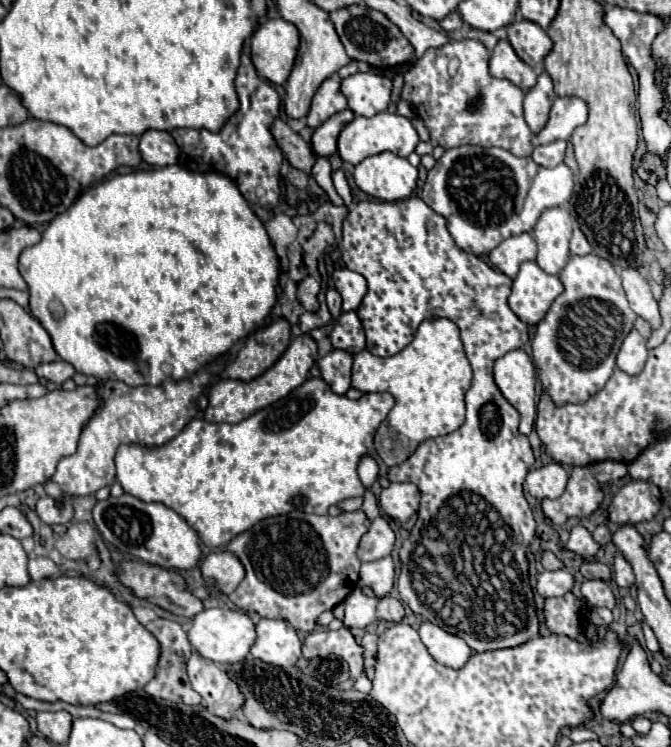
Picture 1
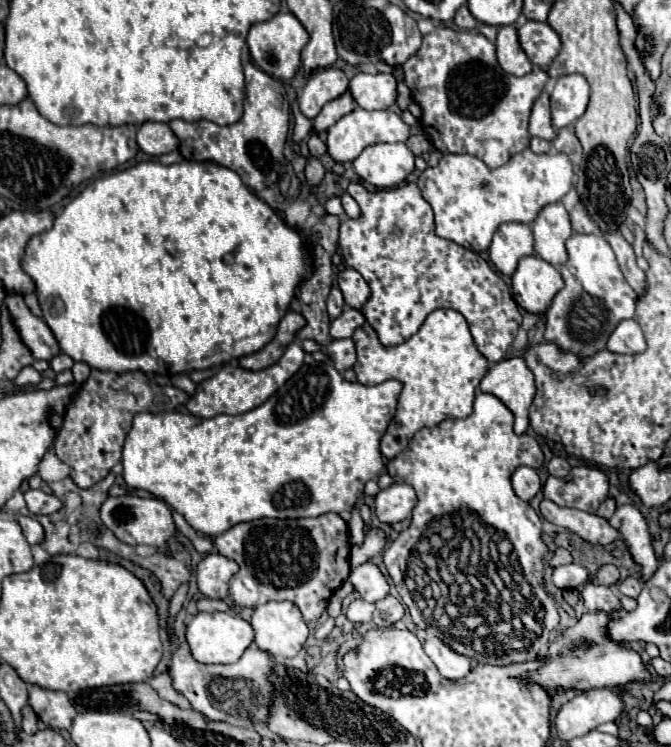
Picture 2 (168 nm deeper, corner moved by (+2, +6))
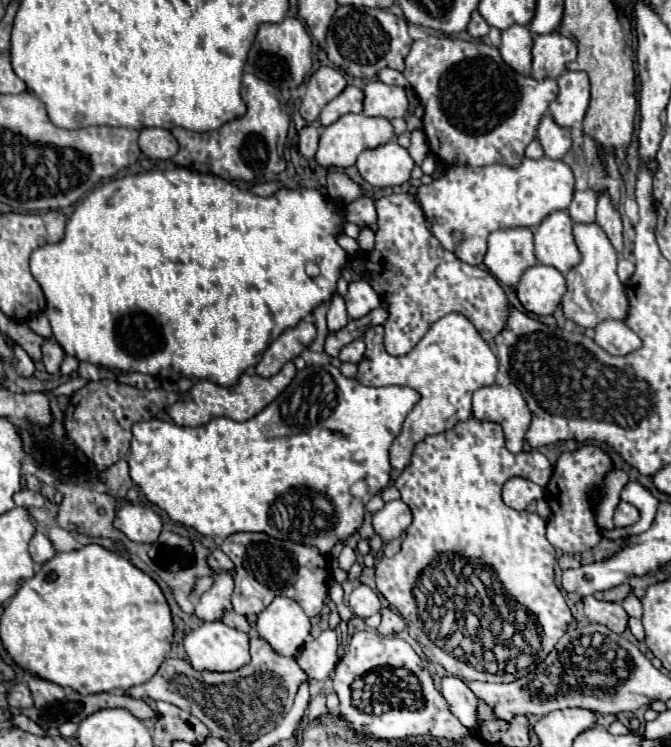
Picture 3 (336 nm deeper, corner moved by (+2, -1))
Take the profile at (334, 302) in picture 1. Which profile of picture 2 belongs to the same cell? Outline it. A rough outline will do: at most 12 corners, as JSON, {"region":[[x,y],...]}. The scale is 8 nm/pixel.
{"region":[[338,287],[330,289],[326,305],[330,319],[342,313],[344,299]]}

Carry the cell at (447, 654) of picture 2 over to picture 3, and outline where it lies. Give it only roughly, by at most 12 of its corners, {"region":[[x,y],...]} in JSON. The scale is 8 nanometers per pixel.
{"region":[[456,676],[442,680],[450,712],[470,730],[480,728],[478,698]]}

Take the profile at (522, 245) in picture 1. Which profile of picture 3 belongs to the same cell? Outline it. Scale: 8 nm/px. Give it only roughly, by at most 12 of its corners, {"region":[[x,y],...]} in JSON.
{"region":[[530,228],[488,236],[486,268],[516,286],[536,264]]}

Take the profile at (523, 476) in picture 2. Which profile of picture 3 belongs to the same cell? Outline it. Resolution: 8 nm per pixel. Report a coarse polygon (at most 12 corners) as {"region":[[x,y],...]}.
{"region":[[510,478],[502,500],[514,510],[526,510],[544,498],[544,488],[524,478]]}

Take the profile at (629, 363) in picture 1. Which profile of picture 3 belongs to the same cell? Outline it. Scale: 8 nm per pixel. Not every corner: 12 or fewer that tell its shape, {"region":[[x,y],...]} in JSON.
{"region":[[604,320],[594,340],[606,352],[624,356],[642,340],[622,320]]}

